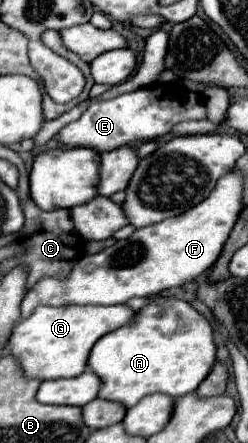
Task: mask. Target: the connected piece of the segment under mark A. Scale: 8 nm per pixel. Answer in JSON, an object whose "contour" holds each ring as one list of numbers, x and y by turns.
{"contour":[[161,297,137,311,133,323,103,335,91,351,89,369,103,381,99,397,107,401,119,401,129,409,151,393,167,393,171,397,193,393,197,385,205,379,205,373,213,369,213,361,217,361,217,345,213,341,213,329,209,321,187,301,179,301,175,297]]}

